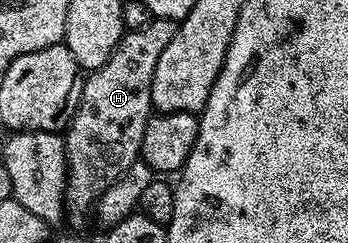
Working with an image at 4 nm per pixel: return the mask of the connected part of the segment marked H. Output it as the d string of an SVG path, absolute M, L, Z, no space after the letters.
M153 18L141 30L124 31L123 37L117 42L113 54L109 54L101 67L86 73L79 109L75 117L65 129L65 143L67 146L67 199L65 201L69 220L79 224L83 215L90 213L105 190L129 170L140 159L141 138L145 138L145 126L153 115L151 103L151 87L153 86L153 70L157 70L157 58L165 51L165 46L173 42L173 34L177 27L176 21Z

